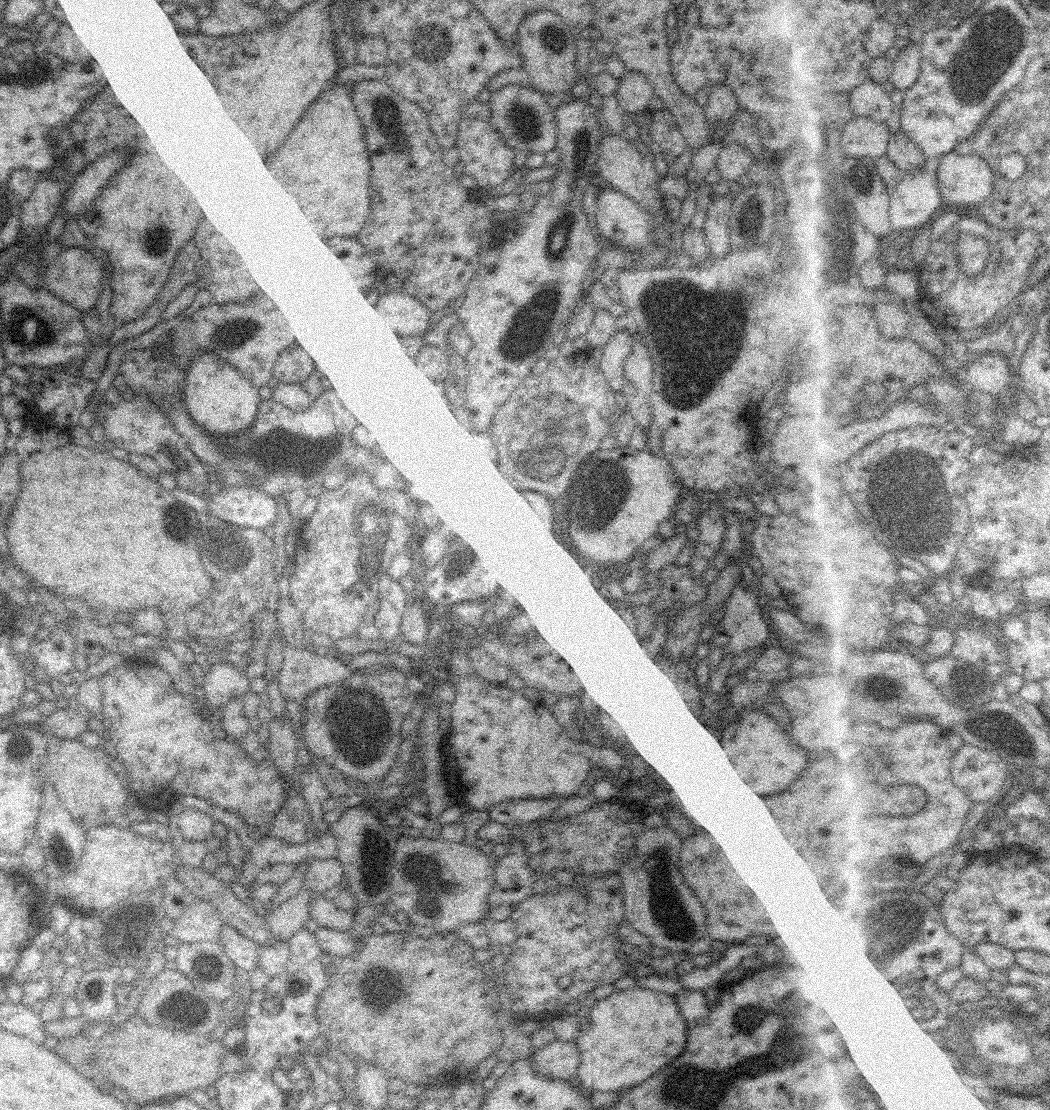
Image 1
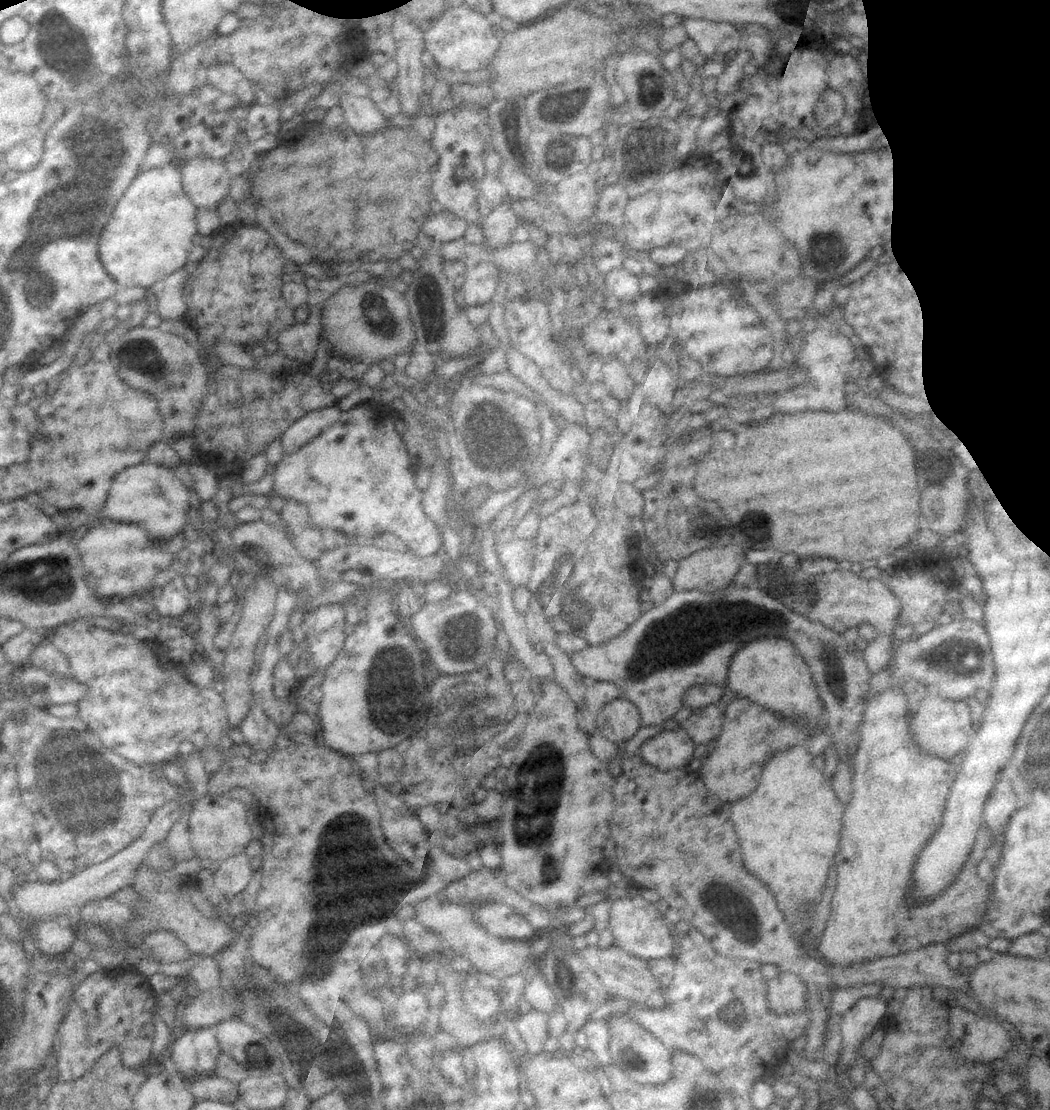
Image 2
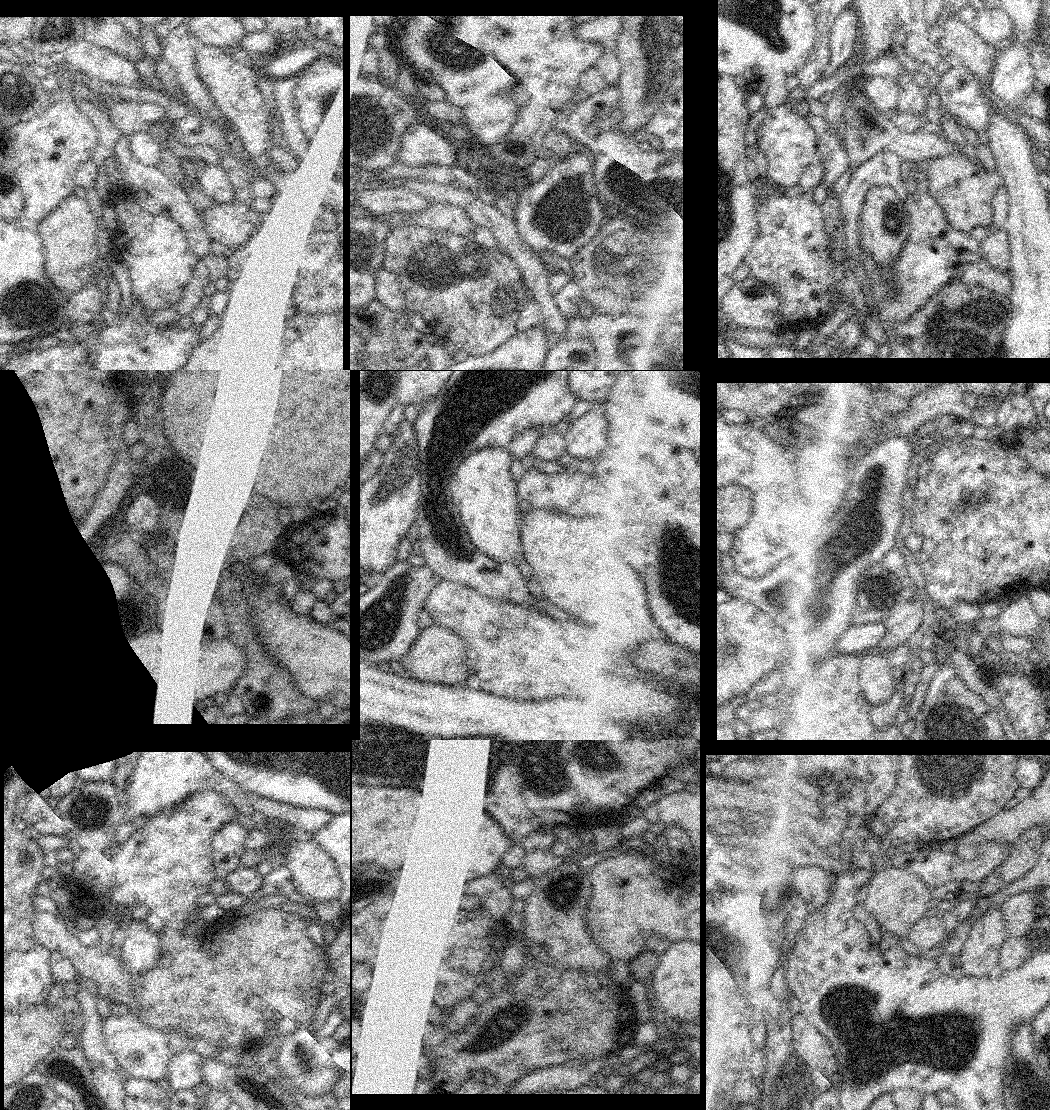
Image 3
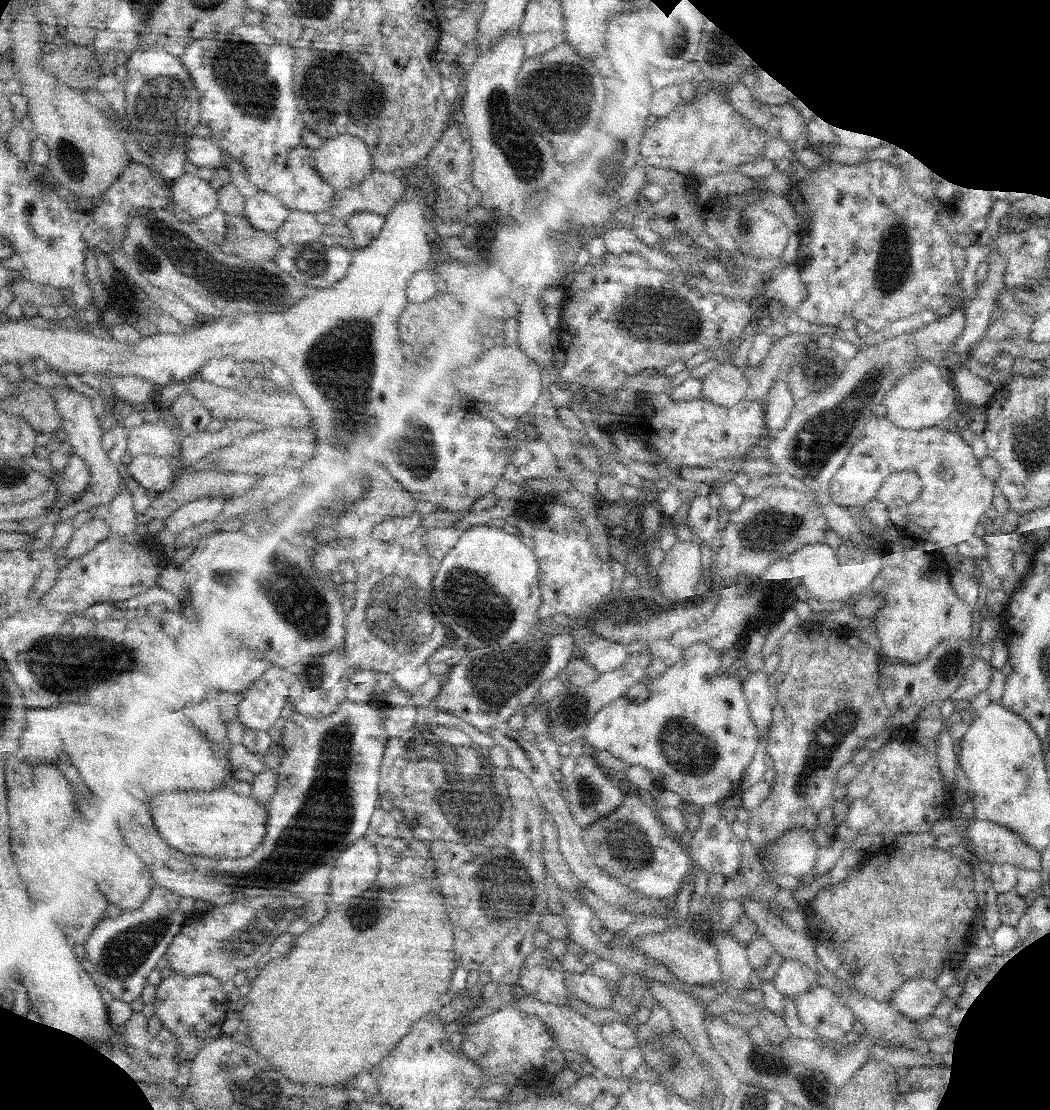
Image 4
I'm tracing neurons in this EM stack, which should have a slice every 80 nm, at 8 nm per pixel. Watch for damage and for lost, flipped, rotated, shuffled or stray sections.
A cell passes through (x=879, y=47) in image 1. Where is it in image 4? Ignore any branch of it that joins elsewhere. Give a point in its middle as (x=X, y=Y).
(x=195, y=196)

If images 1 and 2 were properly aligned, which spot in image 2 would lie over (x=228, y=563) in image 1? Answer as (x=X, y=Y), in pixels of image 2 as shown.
(x=696, y=511)

